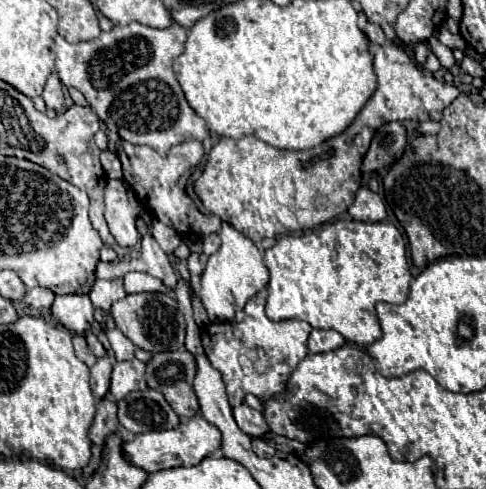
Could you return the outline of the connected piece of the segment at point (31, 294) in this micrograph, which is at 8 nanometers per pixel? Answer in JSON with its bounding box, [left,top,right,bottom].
[23,288,55,310]

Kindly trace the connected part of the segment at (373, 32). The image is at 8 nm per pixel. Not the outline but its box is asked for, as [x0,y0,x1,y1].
[363,22,387,44]

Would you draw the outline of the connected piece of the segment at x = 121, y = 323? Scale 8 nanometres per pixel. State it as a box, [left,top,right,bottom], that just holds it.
[111,292,185,354]

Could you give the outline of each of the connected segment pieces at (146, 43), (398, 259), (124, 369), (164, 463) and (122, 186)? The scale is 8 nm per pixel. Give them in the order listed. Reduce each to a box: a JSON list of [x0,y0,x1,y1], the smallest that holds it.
[[55,22,209,154],[263,220,411,348],[111,358,145,400],[123,416,221,472],[105,180,143,248]]

